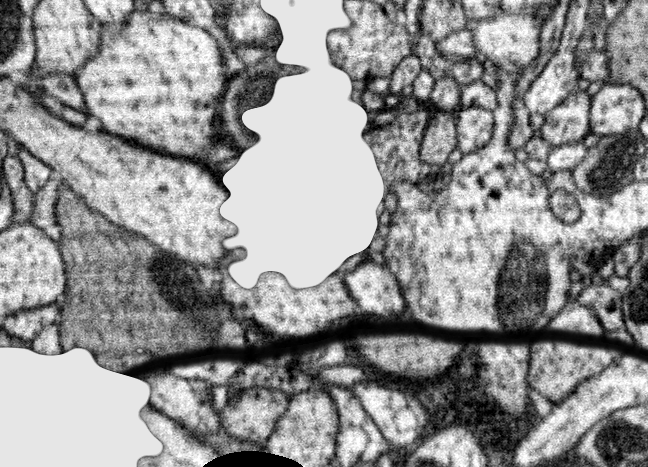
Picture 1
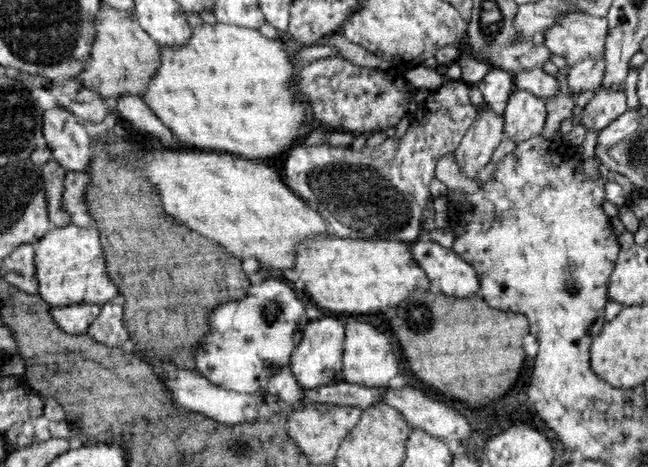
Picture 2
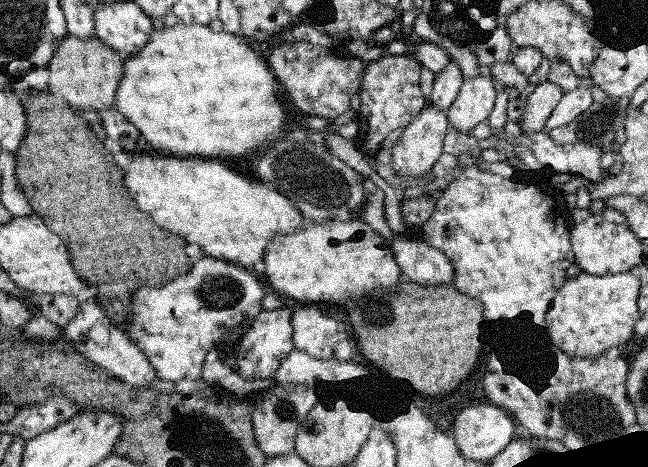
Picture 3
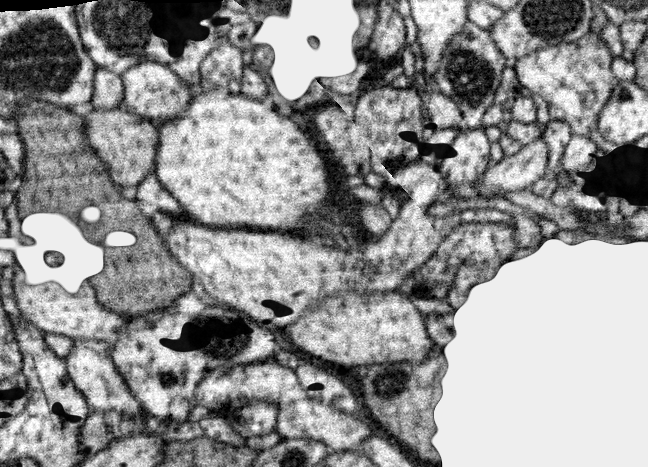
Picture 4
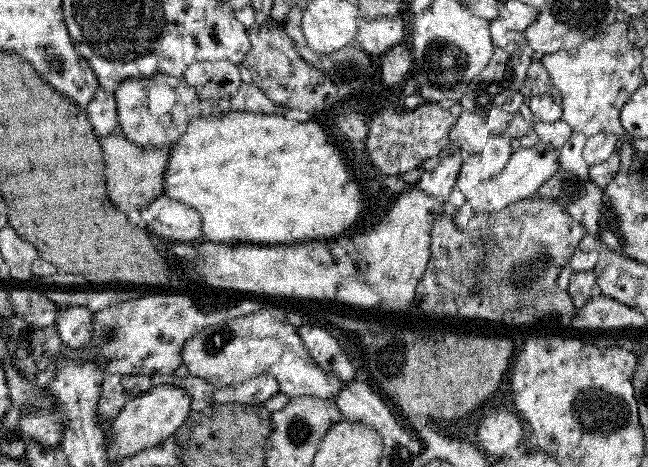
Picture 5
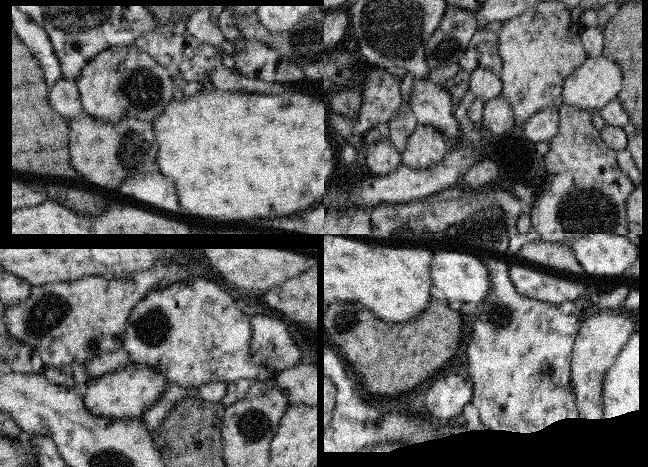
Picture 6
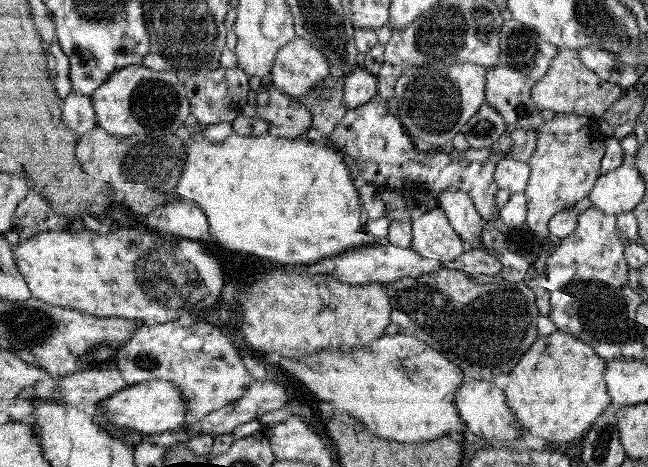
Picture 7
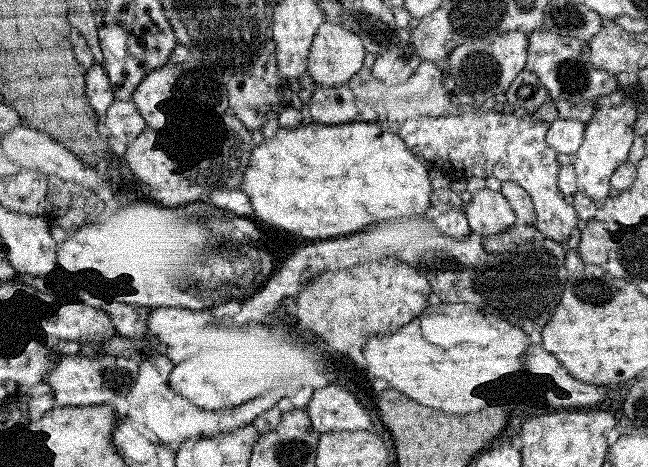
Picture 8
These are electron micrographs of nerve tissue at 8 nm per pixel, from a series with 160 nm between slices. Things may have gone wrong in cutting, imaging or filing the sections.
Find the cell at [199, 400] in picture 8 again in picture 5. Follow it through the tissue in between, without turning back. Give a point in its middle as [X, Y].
[157, 414]

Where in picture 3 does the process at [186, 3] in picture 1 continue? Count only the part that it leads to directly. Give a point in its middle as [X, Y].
[199, 4]

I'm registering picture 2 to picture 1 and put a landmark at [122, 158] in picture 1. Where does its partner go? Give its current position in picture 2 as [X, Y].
[168, 149]

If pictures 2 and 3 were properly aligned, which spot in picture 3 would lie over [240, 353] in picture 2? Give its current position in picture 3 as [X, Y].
[192, 337]

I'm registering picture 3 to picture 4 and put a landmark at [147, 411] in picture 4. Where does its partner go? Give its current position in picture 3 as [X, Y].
[141, 364]

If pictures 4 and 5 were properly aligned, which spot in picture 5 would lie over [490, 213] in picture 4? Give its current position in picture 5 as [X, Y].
[509, 203]

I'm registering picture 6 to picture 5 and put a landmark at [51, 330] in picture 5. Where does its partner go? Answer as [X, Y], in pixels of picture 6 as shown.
[0, 312]

